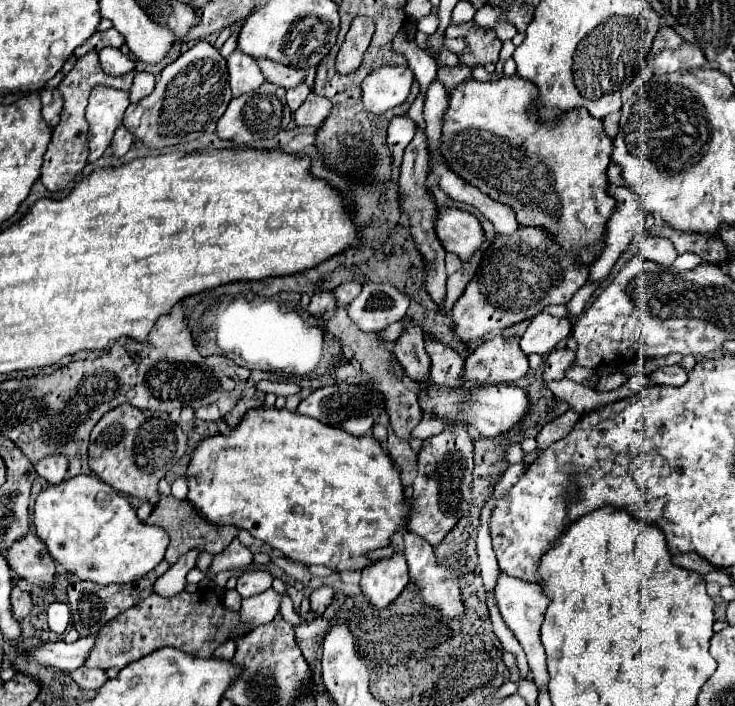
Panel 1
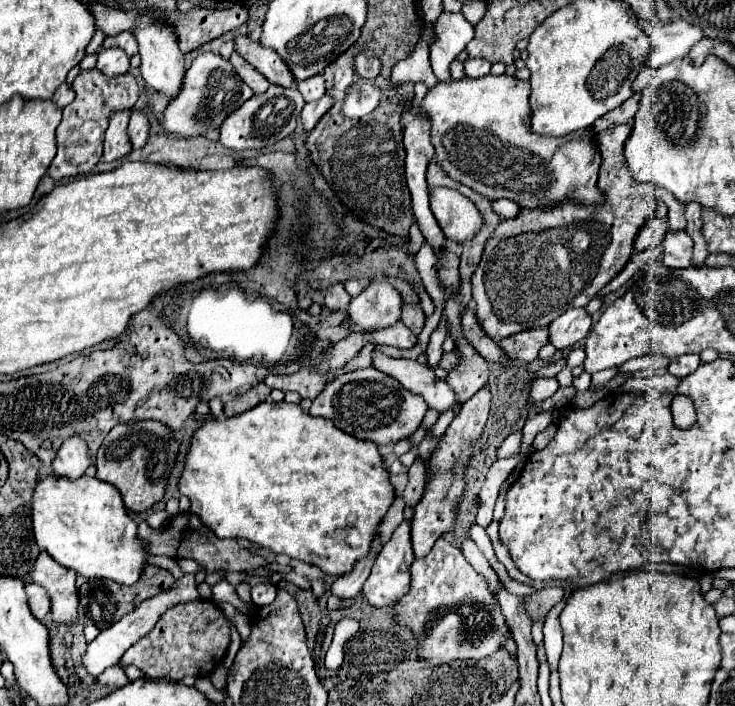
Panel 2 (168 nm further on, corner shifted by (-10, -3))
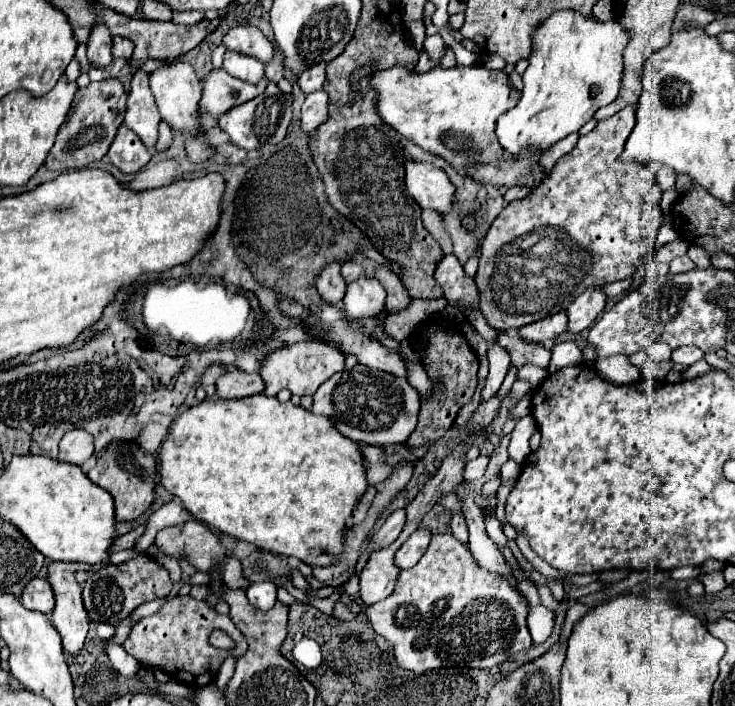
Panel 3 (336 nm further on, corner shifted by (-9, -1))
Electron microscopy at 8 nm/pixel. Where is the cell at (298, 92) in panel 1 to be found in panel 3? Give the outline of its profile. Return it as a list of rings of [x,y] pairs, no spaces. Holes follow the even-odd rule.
[[[318,65],[318,67],[310,67],[306,69],[300,77],[298,77],[298,87],[302,89],[302,93],[310,95],[314,91],[320,91],[322,85],[324,85],[324,65]]]

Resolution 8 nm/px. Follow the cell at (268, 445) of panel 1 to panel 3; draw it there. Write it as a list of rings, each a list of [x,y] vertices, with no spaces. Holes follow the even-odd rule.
[[[264,393],[260,395],[252,395],[246,399],[204,399],[202,403],[190,407],[188,411],[184,411],[176,423],[172,423],[172,431],[168,435],[168,439],[164,441],[162,449],[160,449],[160,481],[166,487],[168,493],[180,497],[182,505],[190,511],[190,515],[196,521],[208,523],[212,527],[216,527],[220,533],[228,533],[234,535],[240,541],[248,541],[252,545],[256,545],[258,549],[266,549],[278,555],[290,555],[300,559],[302,563],[308,563],[312,567],[330,567],[344,551],[344,539],[346,539],[346,531],[348,531],[348,519],[352,517],[354,509],[360,503],[360,497],[368,491],[368,479],[366,479],[366,467],[364,467],[364,457],[362,451],[358,447],[358,443],[346,439],[336,427],[334,423],[330,423],[330,419],[326,419],[324,415],[314,415],[312,411],[302,409],[300,405],[292,405],[290,401],[280,403],[276,397],[268,397]]]

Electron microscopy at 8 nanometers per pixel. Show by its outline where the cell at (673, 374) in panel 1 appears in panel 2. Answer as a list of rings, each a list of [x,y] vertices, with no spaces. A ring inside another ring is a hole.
[[[689,353],[689,355],[683,355],[683,357],[673,359],[673,361],[671,361],[671,365],[669,365],[669,373],[681,379],[681,377],[685,377],[685,375],[693,373],[693,371],[695,371],[699,365],[701,365],[699,355]]]

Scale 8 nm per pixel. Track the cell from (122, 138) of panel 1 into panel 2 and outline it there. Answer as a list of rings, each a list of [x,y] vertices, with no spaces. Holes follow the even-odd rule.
[[[133,109],[131,111],[131,123],[129,123],[129,137],[133,143],[133,149],[141,149],[145,147],[147,139],[149,139],[149,119],[143,111]]]

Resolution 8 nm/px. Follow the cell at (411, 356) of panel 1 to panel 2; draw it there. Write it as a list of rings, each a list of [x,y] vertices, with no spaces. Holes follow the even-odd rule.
[[[403,303],[403,313],[401,313],[401,321],[415,333],[419,335],[423,325],[425,325],[425,313],[421,309],[421,305],[411,305],[411,303]]]

